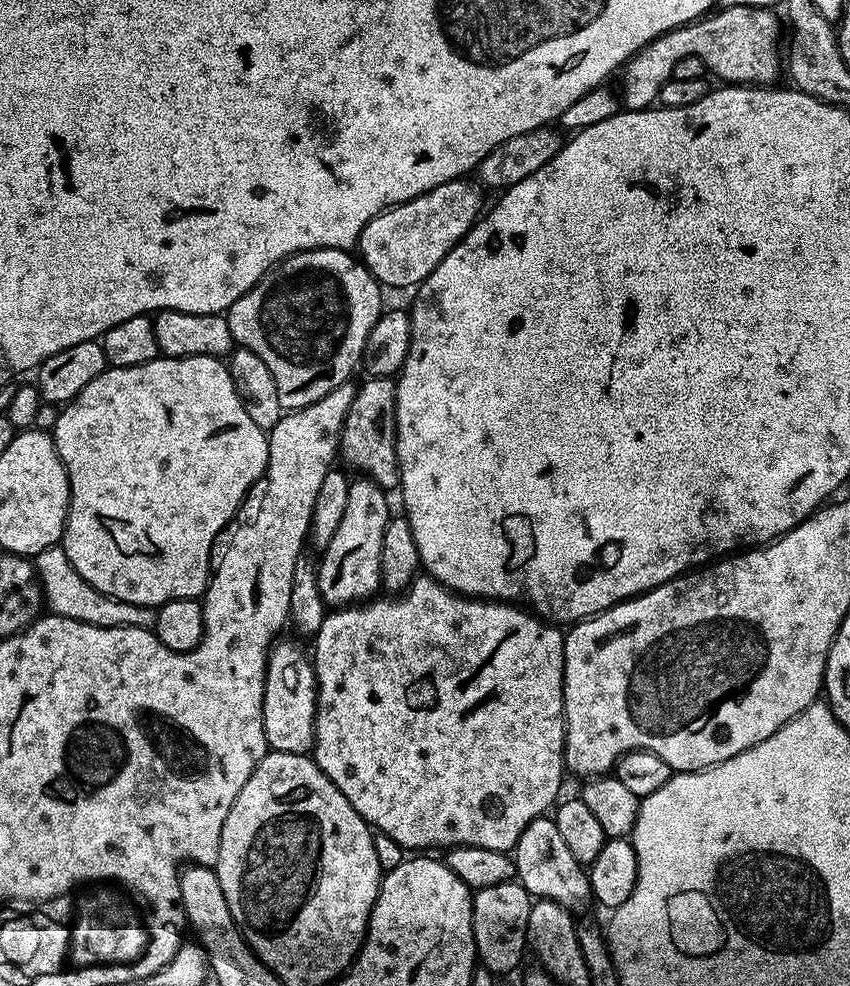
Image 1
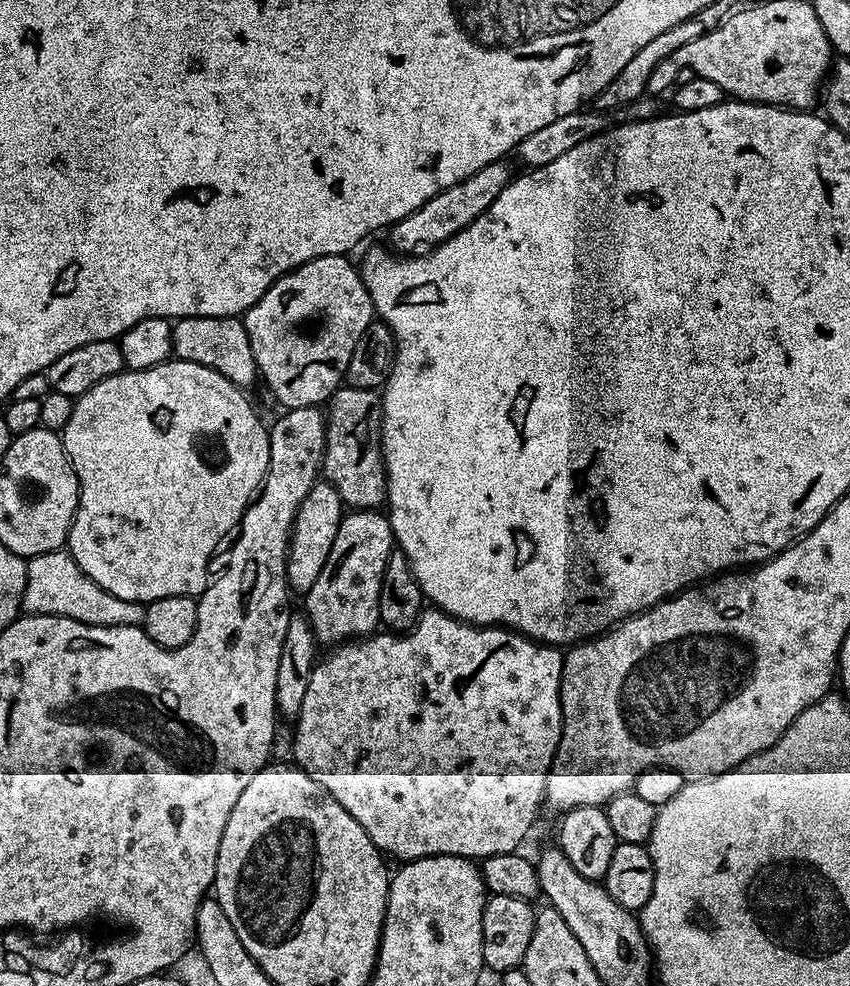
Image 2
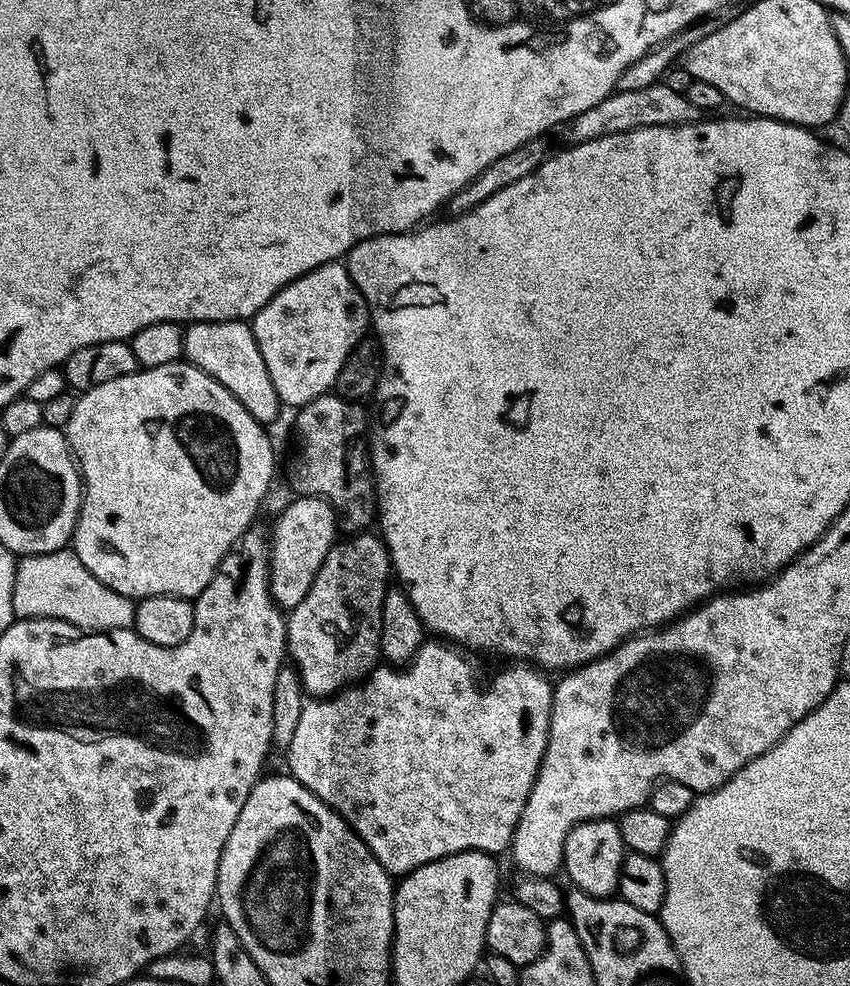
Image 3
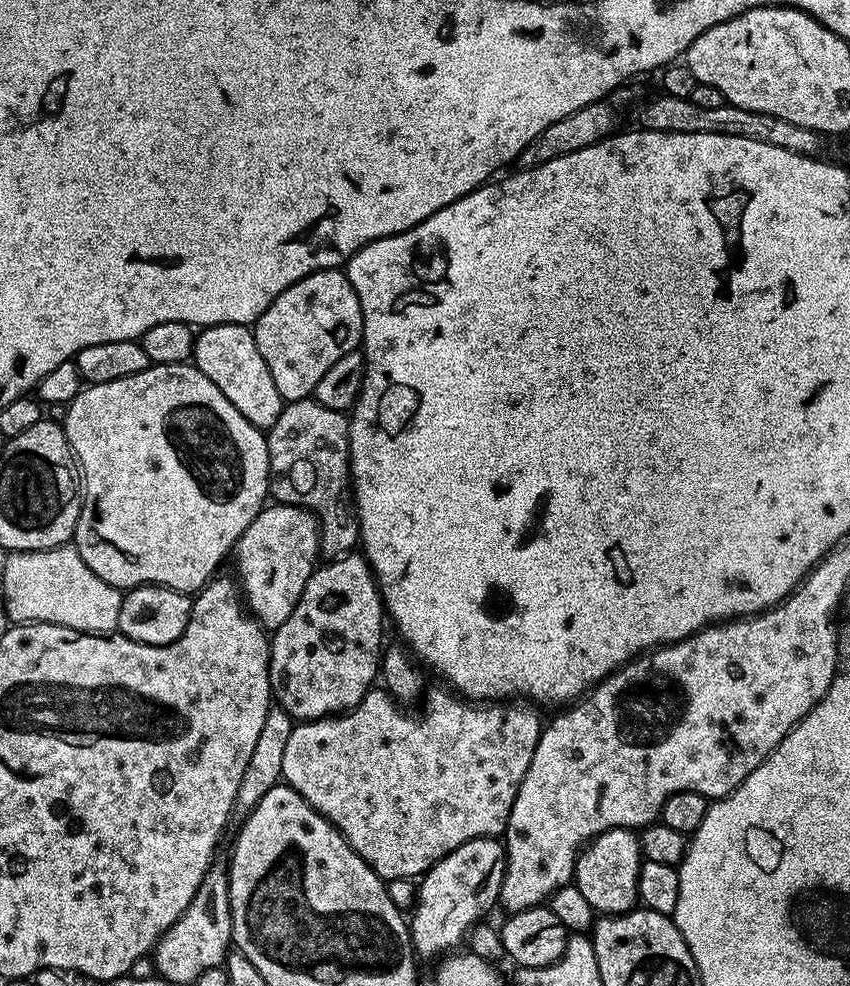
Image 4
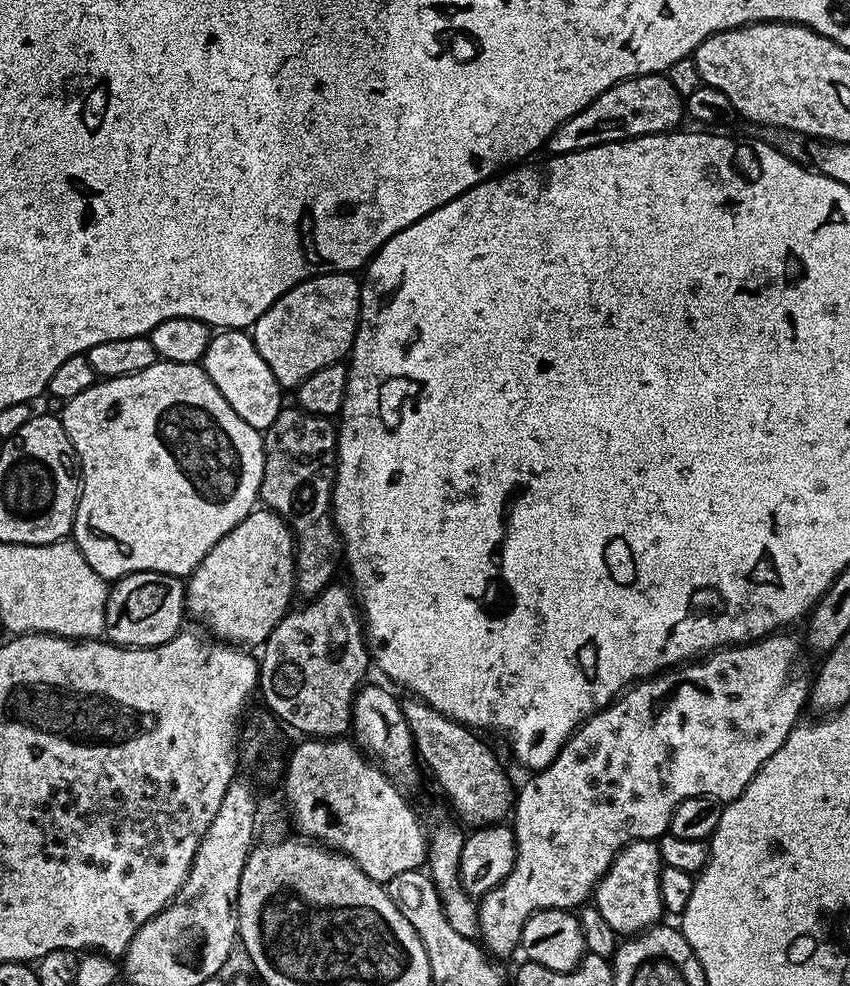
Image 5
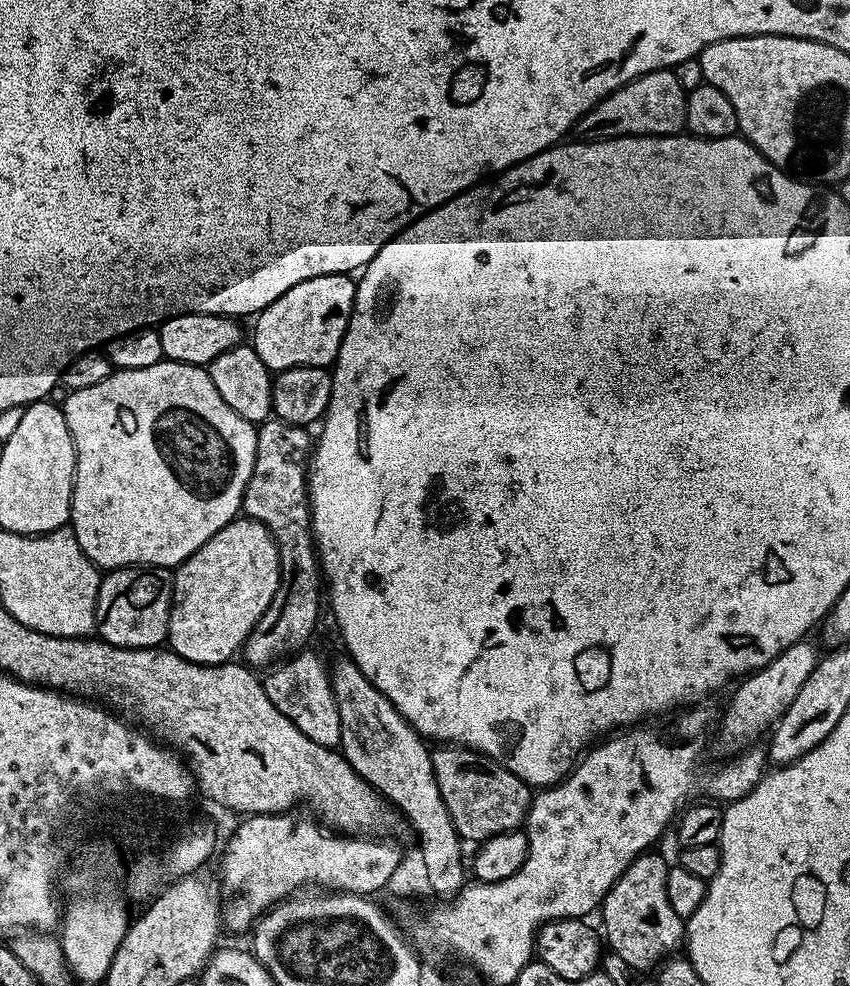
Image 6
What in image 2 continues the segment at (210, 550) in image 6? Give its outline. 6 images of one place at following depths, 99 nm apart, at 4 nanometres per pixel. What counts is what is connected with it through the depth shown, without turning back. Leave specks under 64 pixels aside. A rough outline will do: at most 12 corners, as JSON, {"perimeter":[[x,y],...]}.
{"perimeter":[[338,490],[302,498],[288,544],[288,586],[314,586],[346,515]]}

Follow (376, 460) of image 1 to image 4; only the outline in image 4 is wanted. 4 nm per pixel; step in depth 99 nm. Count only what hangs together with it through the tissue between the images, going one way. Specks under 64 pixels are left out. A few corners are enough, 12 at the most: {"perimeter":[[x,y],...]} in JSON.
{"perimeter":[[289,400],[267,429],[268,490],[320,524],[320,556],[360,544],[349,417]]}

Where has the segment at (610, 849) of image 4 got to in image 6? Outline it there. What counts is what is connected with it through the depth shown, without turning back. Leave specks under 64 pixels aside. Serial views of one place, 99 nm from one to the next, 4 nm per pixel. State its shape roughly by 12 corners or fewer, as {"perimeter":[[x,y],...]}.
{"perimeter":[[649,850],[604,899],[607,947],[655,969],[685,939]]}

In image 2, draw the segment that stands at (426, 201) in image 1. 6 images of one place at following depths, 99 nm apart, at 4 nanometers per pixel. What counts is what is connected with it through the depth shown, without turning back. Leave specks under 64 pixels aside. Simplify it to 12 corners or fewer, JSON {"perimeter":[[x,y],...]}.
{"perimeter":[[507,159],[434,194],[391,225],[391,247],[423,254],[506,190]]}

